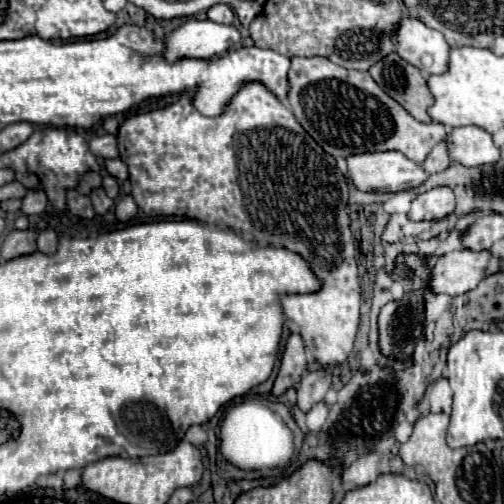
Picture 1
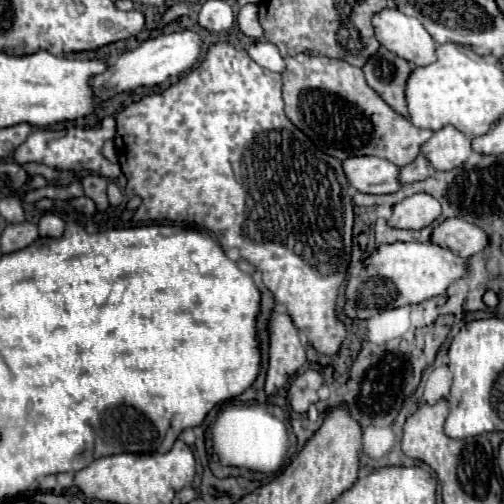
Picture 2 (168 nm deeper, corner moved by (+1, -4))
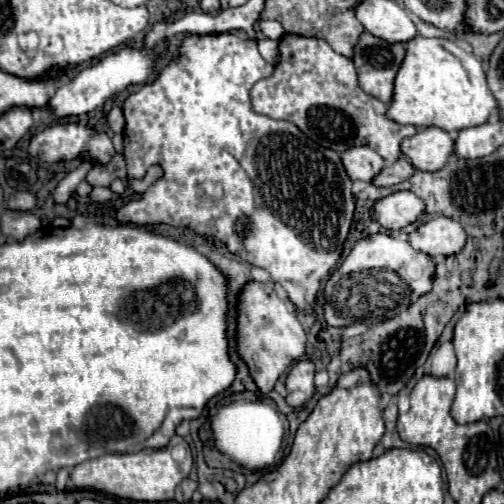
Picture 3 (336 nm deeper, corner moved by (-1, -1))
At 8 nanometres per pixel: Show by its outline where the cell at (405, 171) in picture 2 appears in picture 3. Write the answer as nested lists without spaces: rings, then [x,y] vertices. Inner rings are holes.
[[[400,157],[400,161],[394,161],[392,165],[386,165],[380,173],[380,177],[376,177],[376,181],[372,181],[374,185],[378,187],[388,187],[388,185],[396,185],[396,183],[402,183],[406,179],[410,179],[414,175],[414,165],[406,159],[406,157]]]

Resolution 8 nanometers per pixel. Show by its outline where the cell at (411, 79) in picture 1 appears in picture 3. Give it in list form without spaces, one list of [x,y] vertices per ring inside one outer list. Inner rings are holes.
[[[362,33],[352,57],[360,87],[388,105],[394,95],[394,79],[404,55],[404,45],[388,45],[370,33]]]

